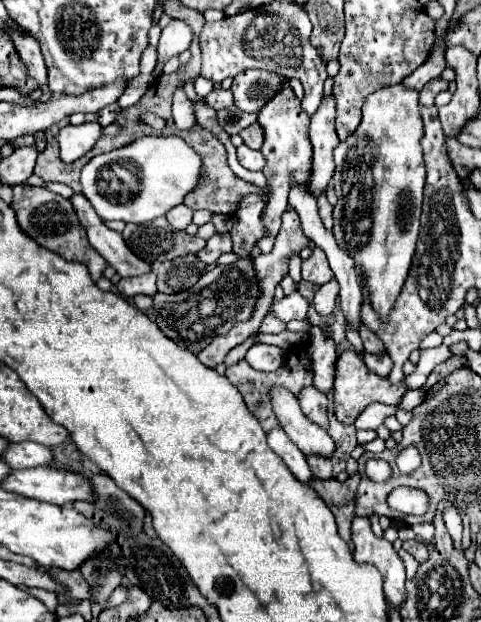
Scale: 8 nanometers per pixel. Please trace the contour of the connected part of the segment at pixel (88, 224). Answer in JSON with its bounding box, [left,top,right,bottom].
[71,194,151,276]

